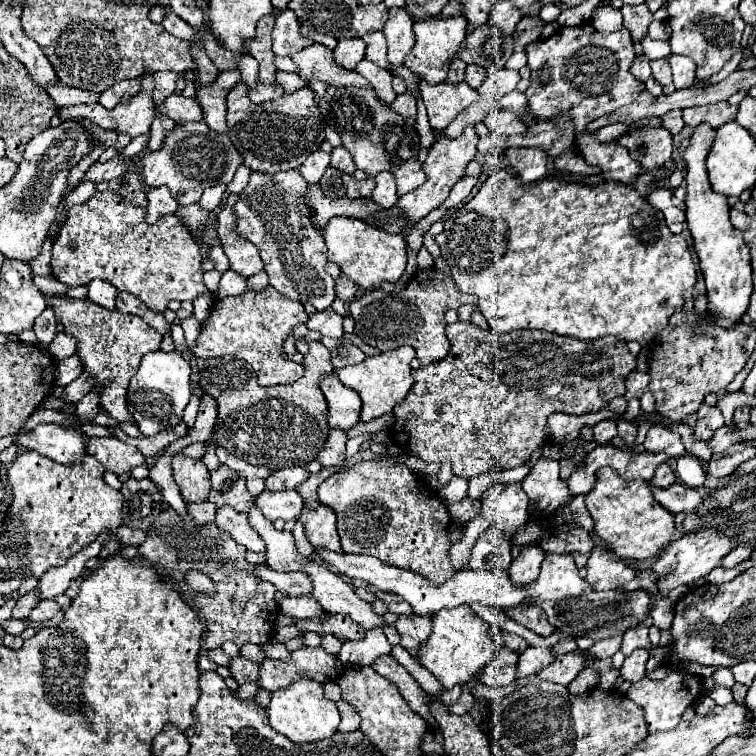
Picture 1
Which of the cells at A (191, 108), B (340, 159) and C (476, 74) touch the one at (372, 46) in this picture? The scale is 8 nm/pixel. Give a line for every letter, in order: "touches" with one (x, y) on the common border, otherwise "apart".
A: apart
B: apart
C: apart

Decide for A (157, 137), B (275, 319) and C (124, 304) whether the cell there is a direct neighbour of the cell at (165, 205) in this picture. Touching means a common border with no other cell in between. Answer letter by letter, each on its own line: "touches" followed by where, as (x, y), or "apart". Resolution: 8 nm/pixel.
A: apart
B: apart
C: apart

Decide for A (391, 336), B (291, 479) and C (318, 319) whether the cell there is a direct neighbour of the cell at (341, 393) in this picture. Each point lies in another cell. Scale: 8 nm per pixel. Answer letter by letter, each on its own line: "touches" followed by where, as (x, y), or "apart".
A: apart
B: apart
C: apart

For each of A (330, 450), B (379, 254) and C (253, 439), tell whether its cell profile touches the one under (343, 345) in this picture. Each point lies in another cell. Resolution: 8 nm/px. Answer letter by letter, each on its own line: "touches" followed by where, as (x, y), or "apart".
A: apart
B: apart
C: touches (329, 355)

